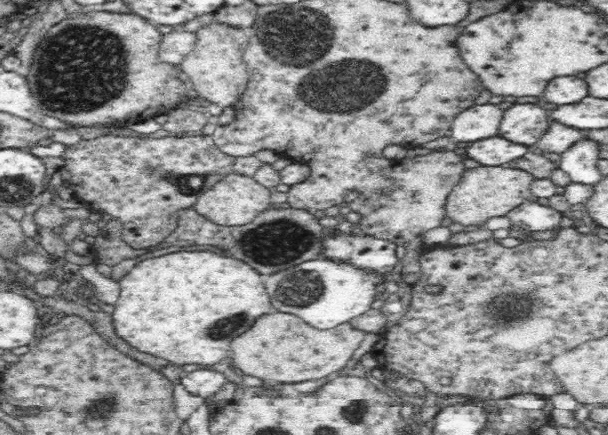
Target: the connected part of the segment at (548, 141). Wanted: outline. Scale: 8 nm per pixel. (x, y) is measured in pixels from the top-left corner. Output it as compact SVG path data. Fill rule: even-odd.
M549 118L549 128L547 132L537 140L537 146L534 150L543 150L543 152L555 152L563 154L568 148L571 148L575 142L583 140L583 132L578 128L569 128L553 118Z

